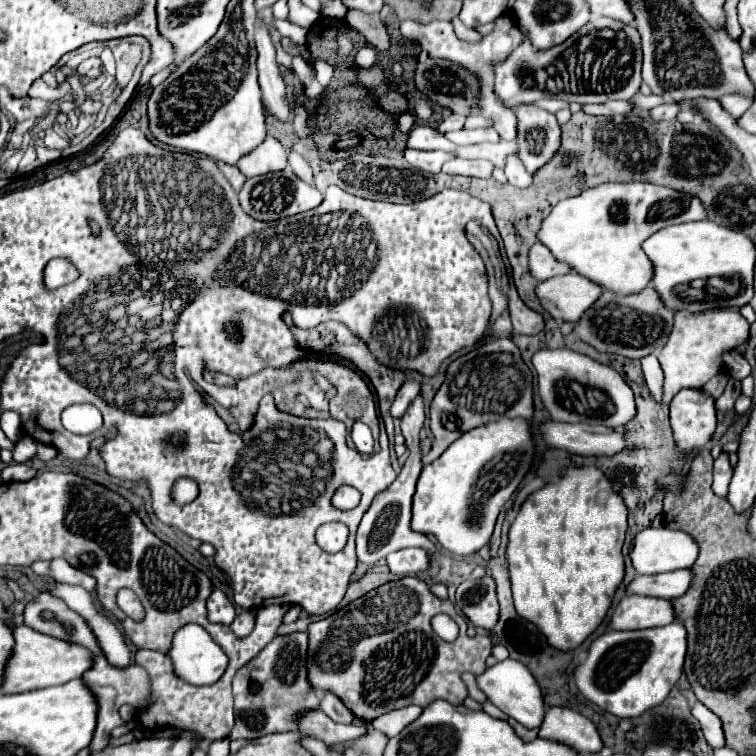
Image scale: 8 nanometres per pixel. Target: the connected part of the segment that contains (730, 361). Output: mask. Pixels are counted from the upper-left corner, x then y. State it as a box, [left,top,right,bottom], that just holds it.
[724,351,750,379]

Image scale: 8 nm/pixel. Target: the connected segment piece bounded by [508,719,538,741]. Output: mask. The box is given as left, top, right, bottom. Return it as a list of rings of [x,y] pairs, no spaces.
[[[508,719],[508,723],[512,725],[512,729],[516,731],[516,735],[518,735],[520,739],[524,739],[524,741],[534,741],[534,739],[538,739],[538,729],[526,729],[526,727],[520,725],[516,719]]]

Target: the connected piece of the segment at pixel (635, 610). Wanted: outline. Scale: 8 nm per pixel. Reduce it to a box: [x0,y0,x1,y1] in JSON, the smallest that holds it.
[608,595,674,631]

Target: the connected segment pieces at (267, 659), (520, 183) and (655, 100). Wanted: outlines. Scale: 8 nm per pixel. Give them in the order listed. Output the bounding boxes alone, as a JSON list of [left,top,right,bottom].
[[230,633,320,739],[504,155,532,187],[630,94,660,110]]

